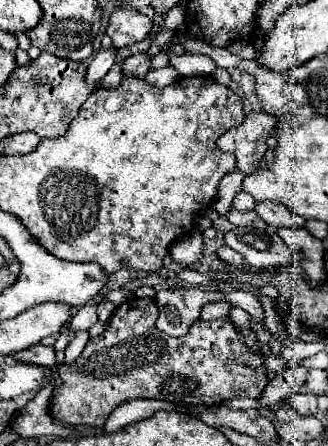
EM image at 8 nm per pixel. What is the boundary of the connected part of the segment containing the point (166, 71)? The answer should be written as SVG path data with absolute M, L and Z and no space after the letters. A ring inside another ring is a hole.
M167 65L167 67L163 67L163 69L153 69L153 71L149 71L149 75L145 75L145 81L147 81L149 85L155 85L155 87L167 87L167 85L175 83L177 77L179 77L179 73L177 73L171 65Z

